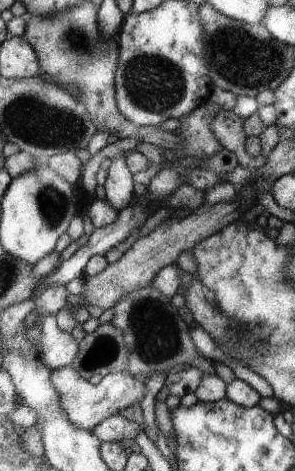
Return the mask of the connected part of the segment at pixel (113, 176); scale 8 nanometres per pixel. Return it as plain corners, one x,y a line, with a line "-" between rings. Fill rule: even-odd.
119,152
111,159
111,166
107,169
105,188
105,200
119,212
127,208
136,194
133,191
132,172
124,159
125,153

